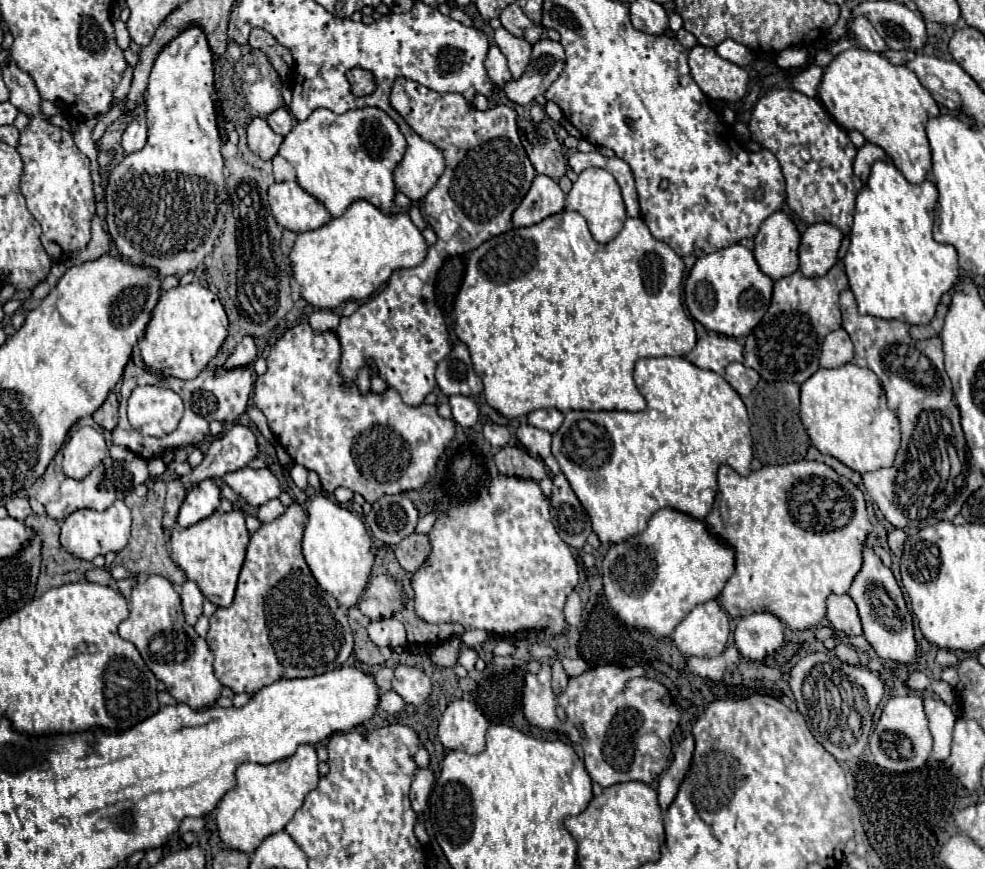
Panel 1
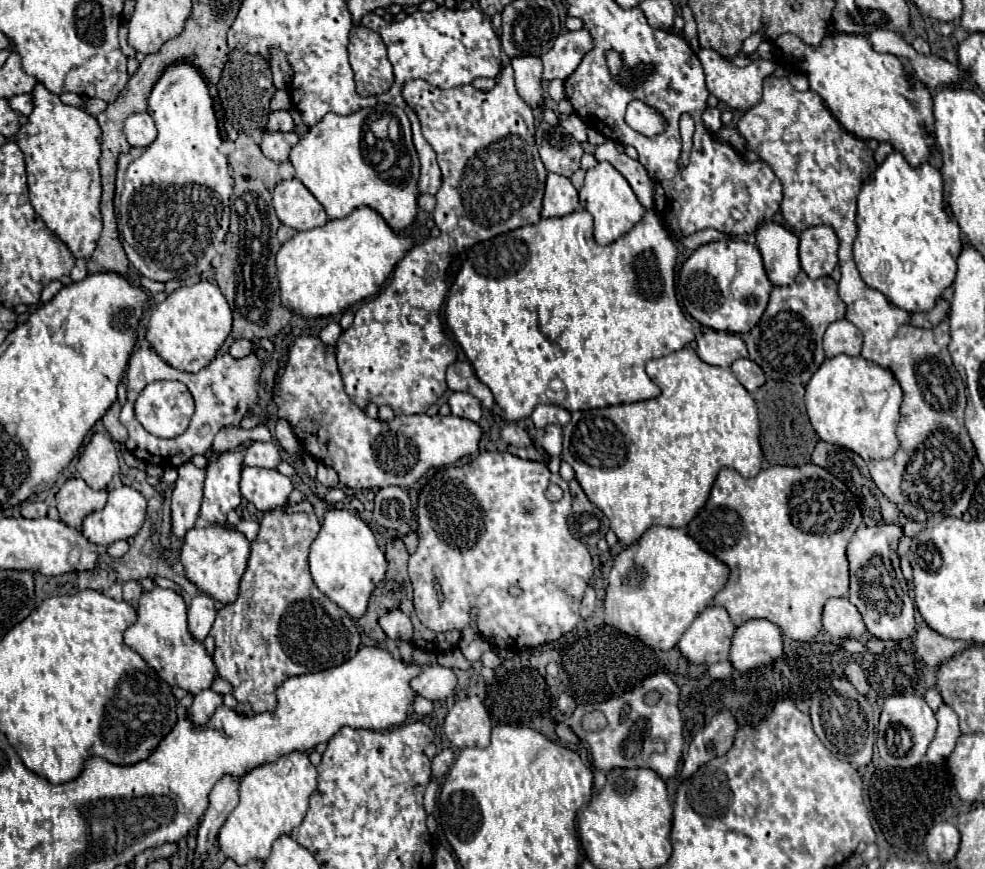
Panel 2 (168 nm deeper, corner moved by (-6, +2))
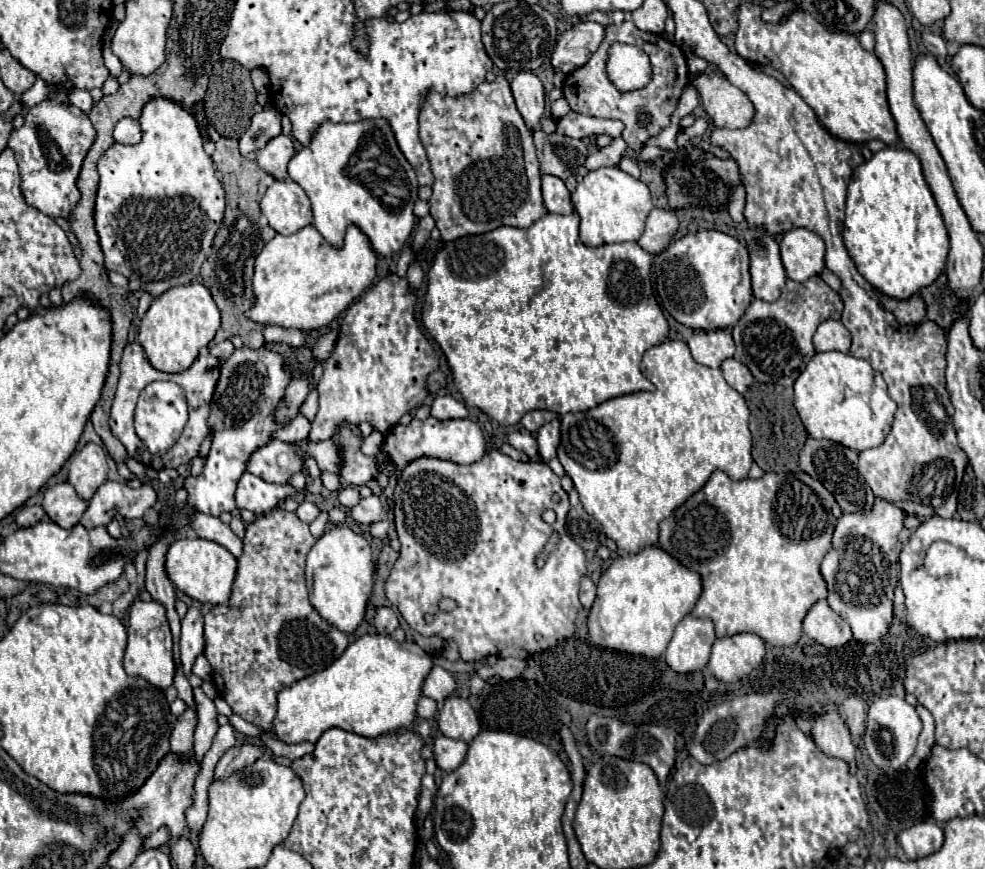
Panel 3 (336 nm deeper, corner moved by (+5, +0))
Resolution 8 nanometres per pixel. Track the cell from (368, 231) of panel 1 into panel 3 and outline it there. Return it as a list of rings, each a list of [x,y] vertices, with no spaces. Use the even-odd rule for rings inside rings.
[[[314,225],[294,235],[276,235],[256,257],[252,277],[256,305],[248,311],[248,319],[300,331],[322,329],[372,285],[376,265],[378,255],[356,225],[348,225],[342,247],[330,245]]]

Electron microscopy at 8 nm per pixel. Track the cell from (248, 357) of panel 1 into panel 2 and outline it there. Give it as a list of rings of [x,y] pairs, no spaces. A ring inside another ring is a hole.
[[[237,339],[237,341],[229,347],[229,353],[231,353],[233,357],[237,357],[237,359],[241,359],[241,357],[245,357],[245,355],[253,353],[251,341],[247,341],[247,339]]]

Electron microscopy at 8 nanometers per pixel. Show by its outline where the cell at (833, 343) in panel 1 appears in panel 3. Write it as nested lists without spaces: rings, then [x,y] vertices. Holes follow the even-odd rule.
[[[824,321],[814,335],[816,351],[840,351],[846,353],[850,349],[850,333],[842,325],[842,321]]]

